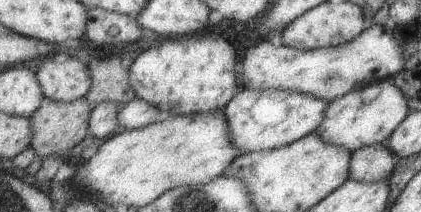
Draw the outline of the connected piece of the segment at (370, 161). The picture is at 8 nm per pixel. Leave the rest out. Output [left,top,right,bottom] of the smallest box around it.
[348,142,398,182]

